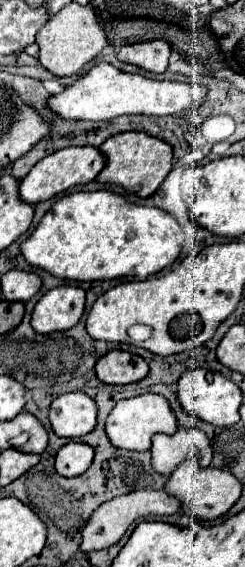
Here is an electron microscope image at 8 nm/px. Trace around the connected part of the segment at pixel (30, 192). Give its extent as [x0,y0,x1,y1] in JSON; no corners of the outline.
[20,145,106,205]

